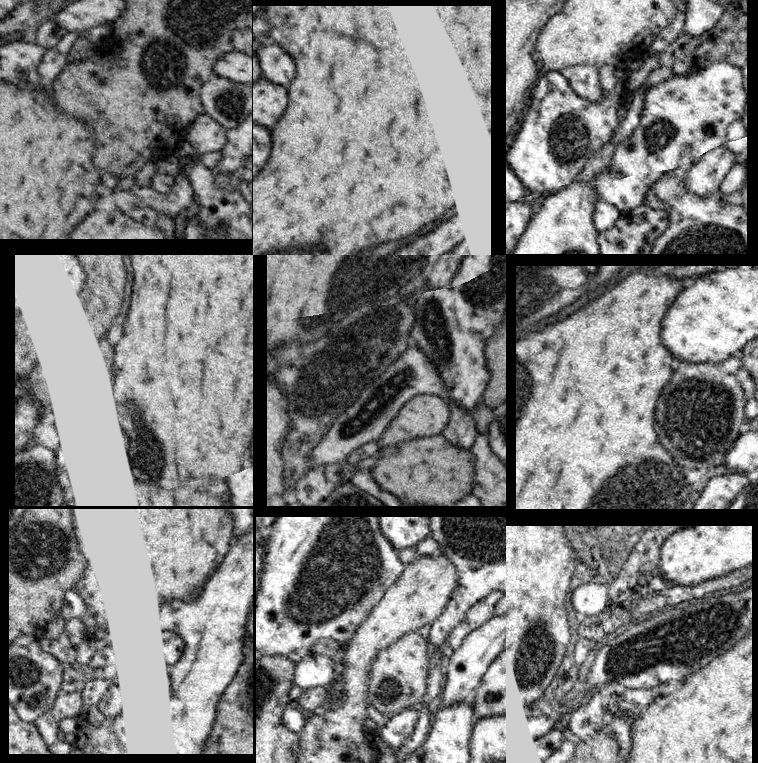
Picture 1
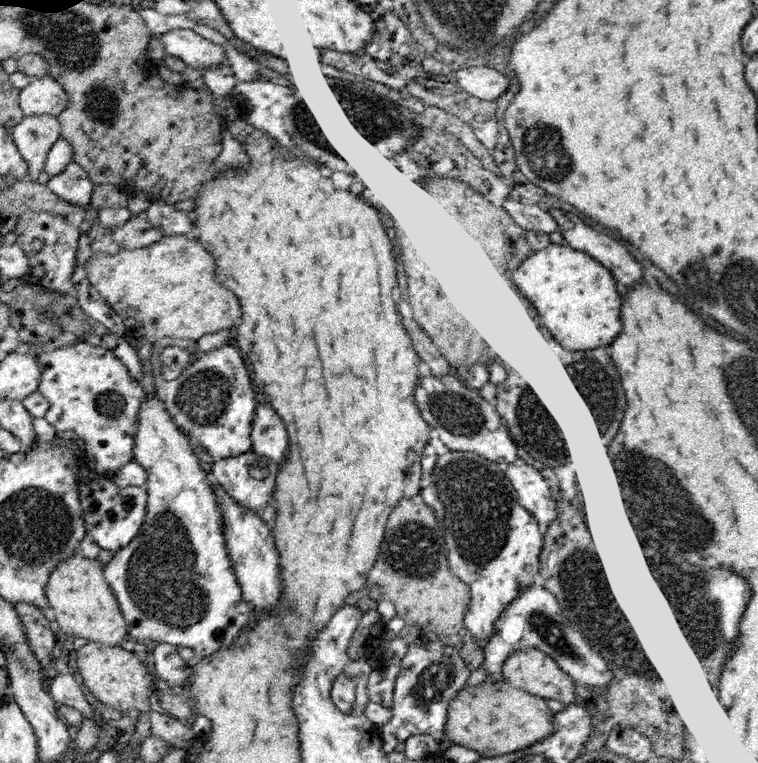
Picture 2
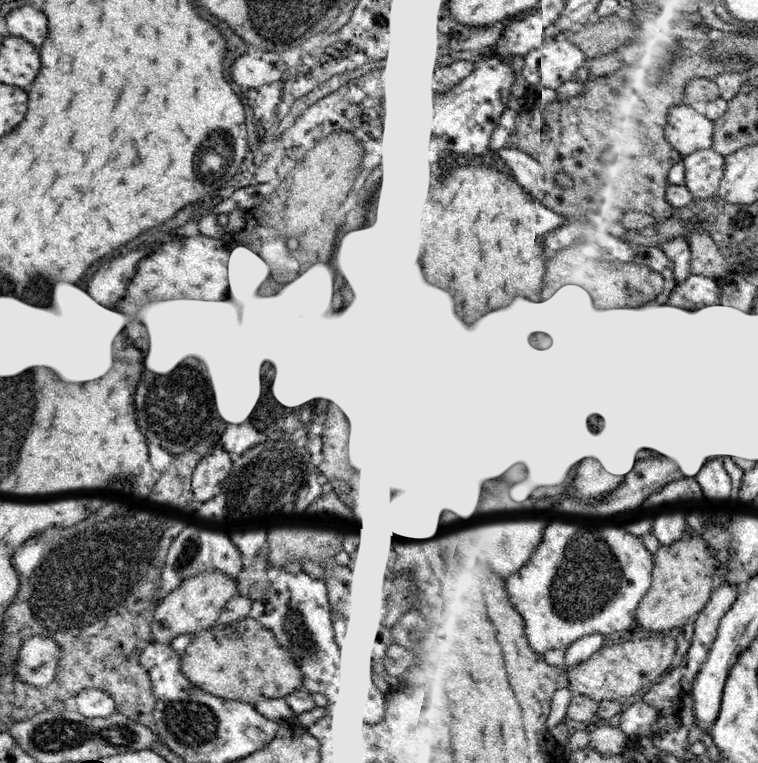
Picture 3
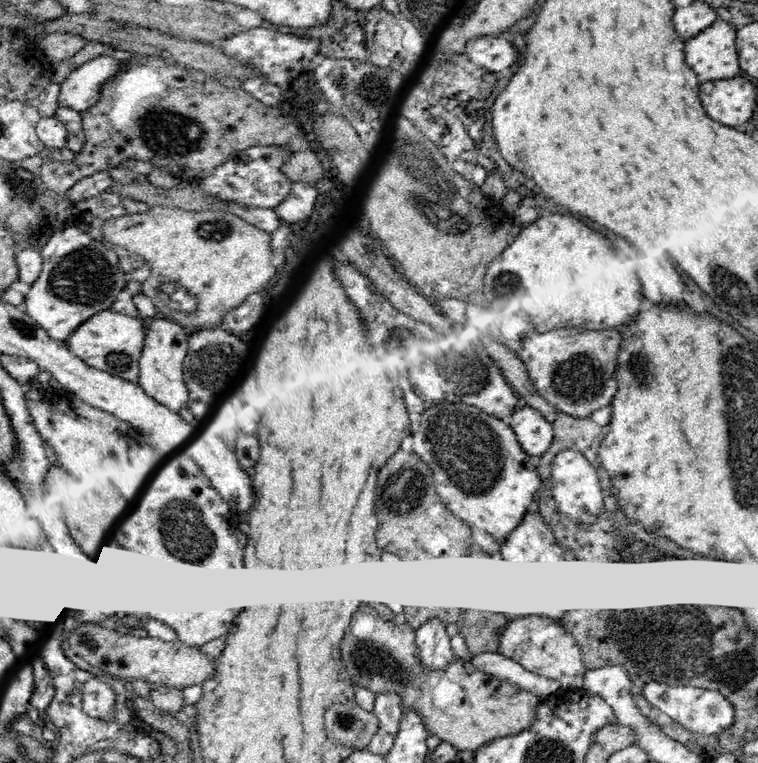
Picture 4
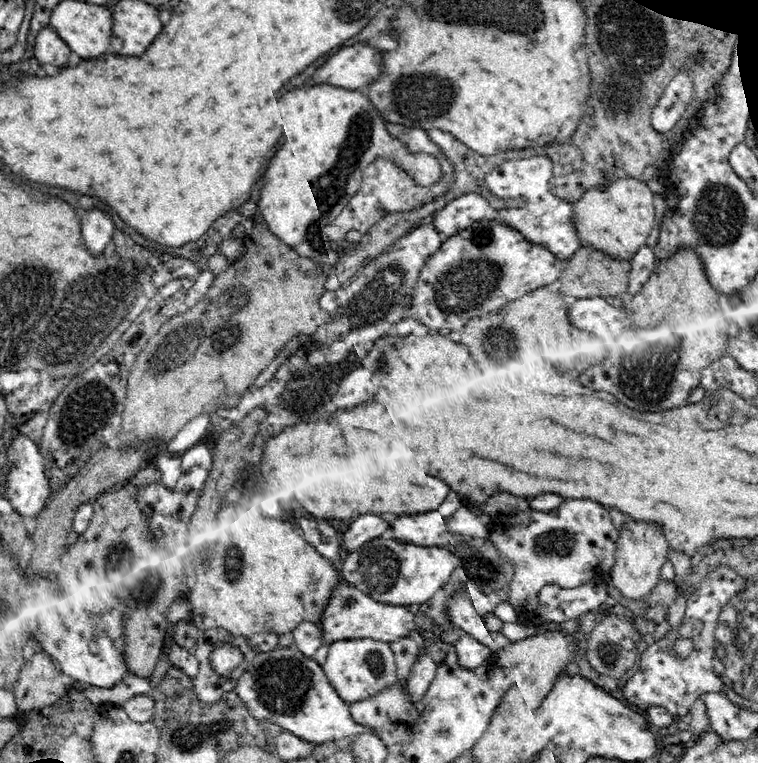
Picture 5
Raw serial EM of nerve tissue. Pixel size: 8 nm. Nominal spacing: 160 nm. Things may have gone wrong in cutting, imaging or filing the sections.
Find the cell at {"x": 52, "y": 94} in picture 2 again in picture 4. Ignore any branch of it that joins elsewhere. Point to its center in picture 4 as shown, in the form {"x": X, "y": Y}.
{"x": 81, "y": 91}

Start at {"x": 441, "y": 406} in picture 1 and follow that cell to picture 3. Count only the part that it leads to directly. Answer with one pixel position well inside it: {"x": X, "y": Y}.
{"x": 193, "y": 605}

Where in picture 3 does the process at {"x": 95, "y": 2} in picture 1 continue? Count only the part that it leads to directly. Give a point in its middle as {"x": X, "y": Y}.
{"x": 547, "y": 65}

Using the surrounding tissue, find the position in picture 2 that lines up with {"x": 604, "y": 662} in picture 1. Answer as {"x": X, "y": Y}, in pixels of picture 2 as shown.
{"x": 455, "y": 141}

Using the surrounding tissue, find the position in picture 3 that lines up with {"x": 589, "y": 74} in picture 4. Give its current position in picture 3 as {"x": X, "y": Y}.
{"x": 137, "y": 84}

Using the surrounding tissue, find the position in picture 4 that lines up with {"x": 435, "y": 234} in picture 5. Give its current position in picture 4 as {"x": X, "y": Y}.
{"x": 508, "y": 407}

